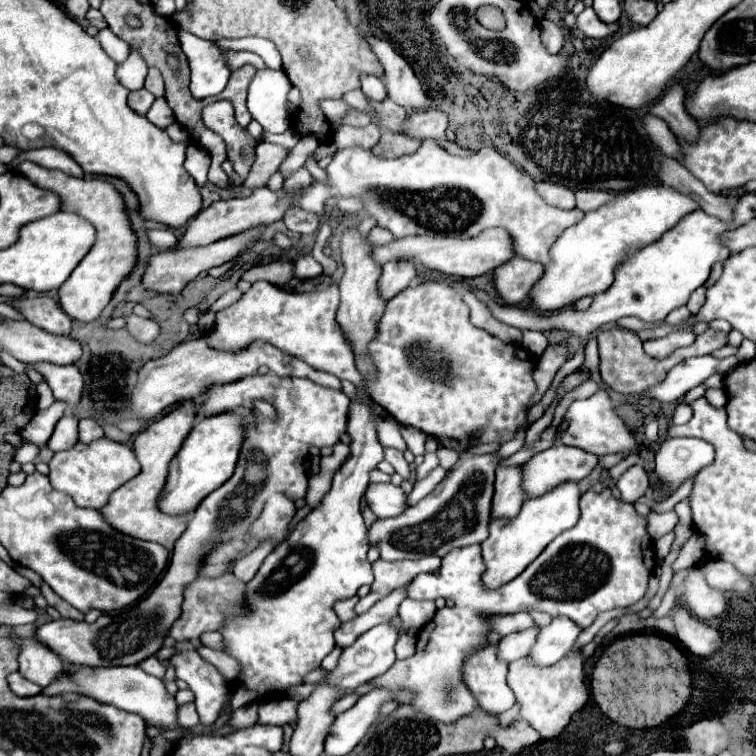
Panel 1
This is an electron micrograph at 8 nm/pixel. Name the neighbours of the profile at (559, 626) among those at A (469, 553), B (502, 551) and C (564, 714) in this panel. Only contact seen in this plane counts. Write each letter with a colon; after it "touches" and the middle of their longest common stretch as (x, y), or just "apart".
A: touches (569, 619)
B: apart
C: touches (543, 666)

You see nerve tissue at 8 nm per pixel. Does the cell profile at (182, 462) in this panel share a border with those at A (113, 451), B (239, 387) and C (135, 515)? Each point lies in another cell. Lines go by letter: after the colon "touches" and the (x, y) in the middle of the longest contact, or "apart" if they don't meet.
A: apart
B: touches (238, 453)
C: touches (166, 477)

